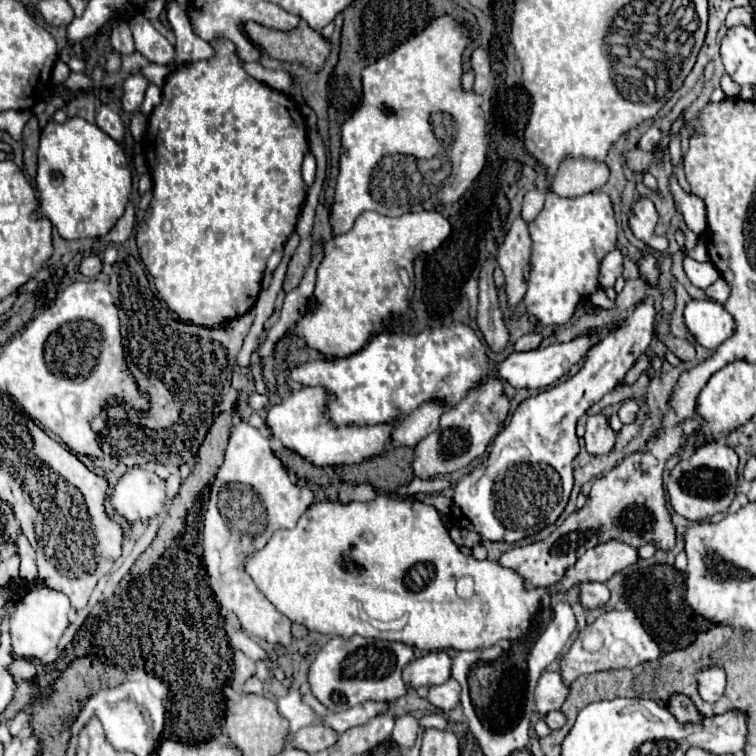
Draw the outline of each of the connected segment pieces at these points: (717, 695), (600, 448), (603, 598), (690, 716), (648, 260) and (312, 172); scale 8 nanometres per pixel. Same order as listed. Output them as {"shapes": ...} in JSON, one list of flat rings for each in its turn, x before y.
{"shapes":[[[704,668,696,674,696,688,702,700,714,704,722,698,724,688,726,688,726,672,724,668]],[[594,414,588,416,586,422,586,450,590,454,608,454,614,448,614,430,610,428,608,420,604,414]],[[580,582,580,604,584,608,598,608,606,604,610,592,602,582]],[[676,694,670,704,668,704,670,714,678,720,678,722,700,722,702,714,696,710,696,706,690,702,690,698]],[[646,254,638,260,638,272,642,276,642,280,650,286,656,286,658,280,660,280,660,264,658,264,658,258,652,256,652,254]],[[307,152,302,164,302,177,307,187,310,187,316,176,317,164,311,152]]]}

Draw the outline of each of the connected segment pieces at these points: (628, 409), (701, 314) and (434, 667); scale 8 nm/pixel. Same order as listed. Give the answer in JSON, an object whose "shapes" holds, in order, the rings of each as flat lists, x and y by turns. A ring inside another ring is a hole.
{"shapes":[[[628,400,628,402,622,402,620,410,618,410,618,418,622,420,622,424,632,424,636,418,638,418,638,404,634,400]],[[708,298,706,300,690,300,684,306,684,324,686,324,686,330,694,336,696,344,700,344,704,348,718,348,734,332,734,320,726,312,726,308]],[[444,650,438,652,428,652,424,656,414,658,406,668,402,670,402,680,410,688,420,688,420,686,434,686,434,684,444,684,444,680,450,678,450,656]]]}

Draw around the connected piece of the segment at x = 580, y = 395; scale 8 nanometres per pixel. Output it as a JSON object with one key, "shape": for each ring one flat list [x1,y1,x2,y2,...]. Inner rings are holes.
{"shape":[[652,302,634,306,608,336,586,352,576,376,524,400,510,424,496,436,490,458,454,486,453,503,484,540,514,544,556,522,568,504,574,482,572,460,578,454,576,422,594,402,612,392,648,350,654,336,654,316,656,308]]}

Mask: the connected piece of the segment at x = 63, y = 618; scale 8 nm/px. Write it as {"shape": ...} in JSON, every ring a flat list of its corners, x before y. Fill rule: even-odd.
{"shape":[[40,584,40,588,34,588,32,592,28,592,28,596,24,596,24,600,20,600,20,604,10,620,14,654,18,658,42,658,50,648,56,648,58,640,62,638,62,634,68,626,68,612,70,612,70,604,62,592,50,590,44,584]]}

